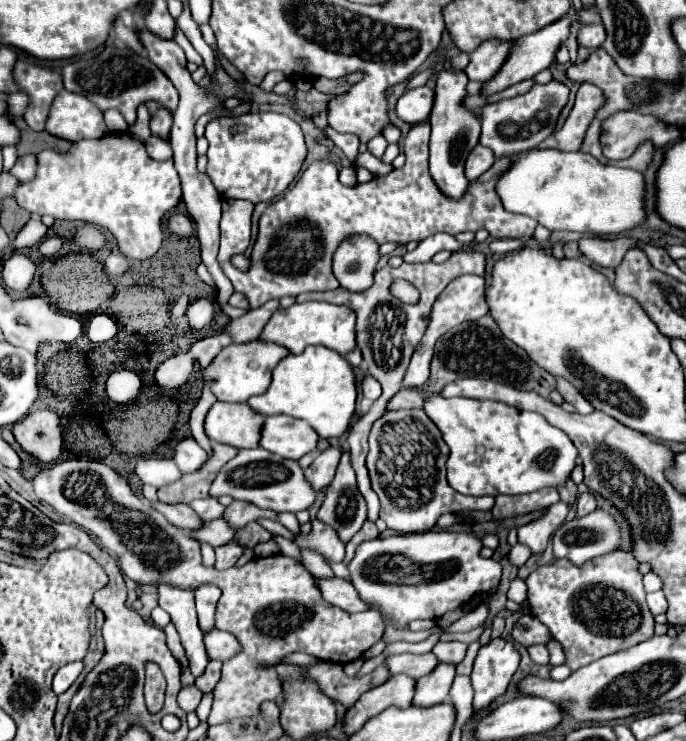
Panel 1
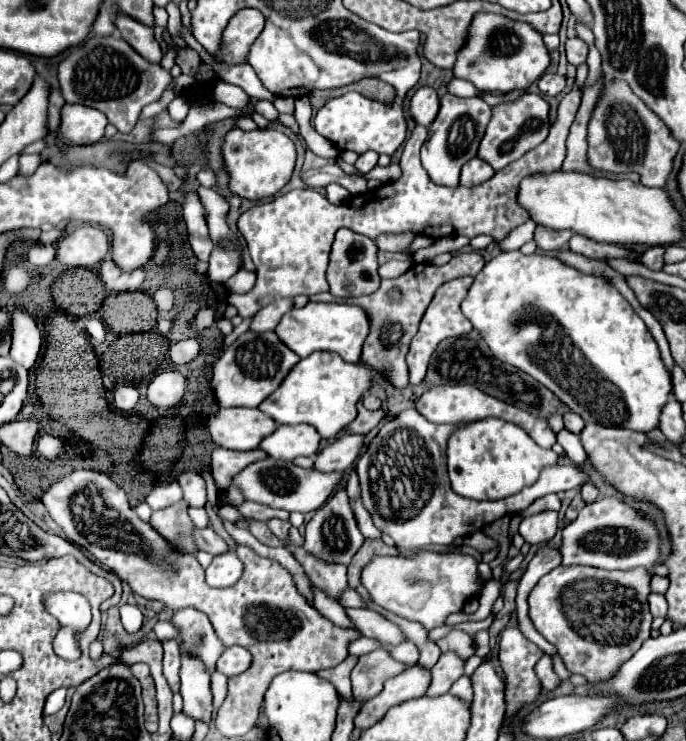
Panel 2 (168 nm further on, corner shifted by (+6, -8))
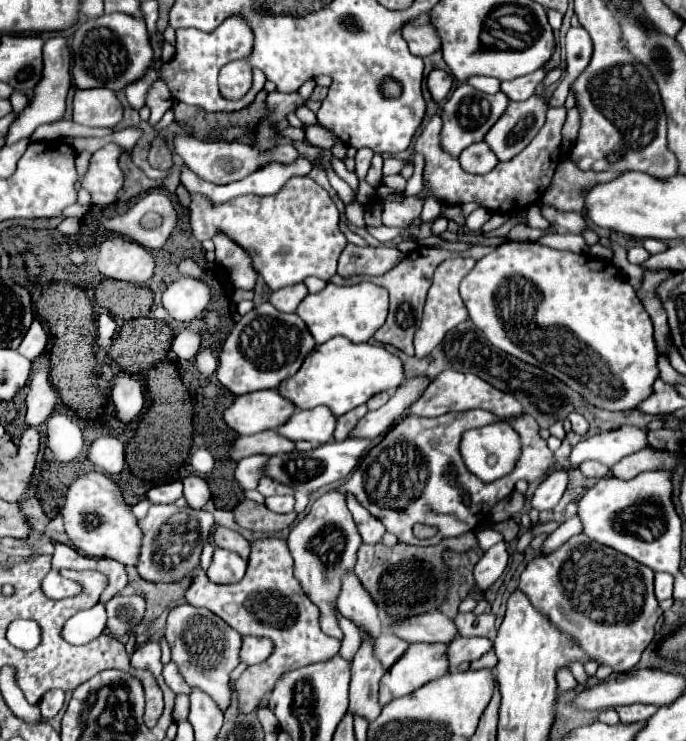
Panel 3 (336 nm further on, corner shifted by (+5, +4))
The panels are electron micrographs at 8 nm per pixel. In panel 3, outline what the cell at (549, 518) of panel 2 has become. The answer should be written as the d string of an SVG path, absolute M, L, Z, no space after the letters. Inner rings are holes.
M554 470L550 472L544 482L540 482L540 486L534 490L532 498L530 498L530 508L544 512L544 510L552 510L558 500L562 498L564 490L568 484L568 472L566 470Z

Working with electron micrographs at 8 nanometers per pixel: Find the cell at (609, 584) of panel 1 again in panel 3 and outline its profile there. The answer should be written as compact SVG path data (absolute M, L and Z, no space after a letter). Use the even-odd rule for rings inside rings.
M584 534L570 538L556 552L532 560L520 576L520 590L532 600L542 616L558 626L558 630L572 636L594 662L606 664L614 672L630 672L632 666L638 664L642 652L656 634L654 624L662 614L654 596L654 572L608 546L590 542Z

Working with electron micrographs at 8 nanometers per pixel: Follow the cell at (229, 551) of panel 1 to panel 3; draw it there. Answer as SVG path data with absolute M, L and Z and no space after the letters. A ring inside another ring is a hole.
M216 548L212 564L206 574L216 584L230 584L242 580L244 572L246 572L246 560L242 560L242 556L230 550Z

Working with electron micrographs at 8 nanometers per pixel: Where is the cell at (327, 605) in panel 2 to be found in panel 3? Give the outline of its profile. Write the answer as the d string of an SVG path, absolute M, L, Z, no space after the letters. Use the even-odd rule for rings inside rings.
M362 636L362 646L352 662L352 682L350 682L350 714L360 714L370 722L380 714L378 706L378 682L384 674L382 664L374 656L374 640Z

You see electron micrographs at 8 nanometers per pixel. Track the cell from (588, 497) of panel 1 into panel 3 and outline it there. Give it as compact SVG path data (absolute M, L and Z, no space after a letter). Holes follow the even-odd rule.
M584 462L584 464L580 466L580 472L582 472L586 478L604 478L604 476L610 472L610 468L606 468L606 466L600 464L600 462Z

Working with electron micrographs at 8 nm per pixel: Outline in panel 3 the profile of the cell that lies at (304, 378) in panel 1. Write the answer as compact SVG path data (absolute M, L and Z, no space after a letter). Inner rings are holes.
M334 336L324 342L320 348L314 348L310 356L306 356L302 368L286 378L276 390L280 396L290 400L296 410L328 406L334 416L342 416L352 408L364 404L370 396L382 390L396 390L404 380L402 362L392 356L380 344L352 344L348 338Z

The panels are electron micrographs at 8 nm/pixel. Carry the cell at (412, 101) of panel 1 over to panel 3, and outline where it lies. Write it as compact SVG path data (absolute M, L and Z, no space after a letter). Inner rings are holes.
M432 70L426 78L426 84L428 84L428 92L432 94L432 100L436 104L440 104L446 98L446 94L450 92L452 78L444 70Z

